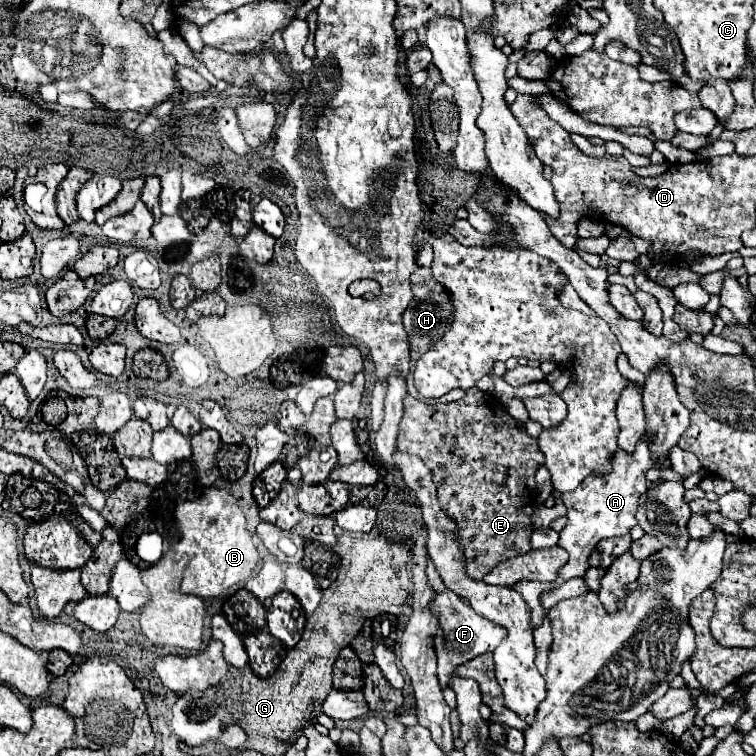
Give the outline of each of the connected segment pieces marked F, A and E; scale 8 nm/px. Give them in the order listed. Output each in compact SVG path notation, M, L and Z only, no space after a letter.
M450 589L436 593L436 597L430 603L430 611L432 611L434 617L438 617L434 651L436 651L436 657L438 657L438 677L440 677L442 689L446 689L446 685L450 683L450 679L452 679L450 673L454 671L454 667L466 663L468 659L474 659L476 655L492 653L498 647L498 643L502 641L502 635L506 635L506 631L502 631L502 627L498 627L496 623L490 623L488 619L482 619L480 615L476 615L474 609L470 605L466 605L458 595L454 595L454 591L450 591Z
M646 439L638 443L634 455L626 455L622 449L616 451L612 459L612 471L606 475L590 475L590 479L584 479L574 491L568 491L562 495L562 503L566 505L566 525L560 531L558 547L566 549L570 555L570 561L560 569L558 579L554 581L518 581L514 583L514 591L522 595L522 599L530 607L530 625L536 629L542 625L546 617L546 609L540 603L540 595L546 591L552 591L560 587L566 579L572 577L584 577L586 569L590 567L590 553L596 547L598 541L606 537L620 537L630 533L630 529L636 525L636 509L638 509L638 497L648 491L648 481L644 479L644 471L650 469L650 451L646 451Z
M472 387L460 401L438 405L438 403L422 403L408 395L404 399L404 417L400 421L400 433L396 441L396 449L400 453L420 457L432 473L432 481L436 485L440 507L454 519L460 539L466 575L474 581L480 581L488 571L492 571L498 563L528 553L532 527L530 497L536 491L536 471L544 465L544 455L538 447L538 439L532 439L524 423L516 421L504 407L494 399L494 395Z

